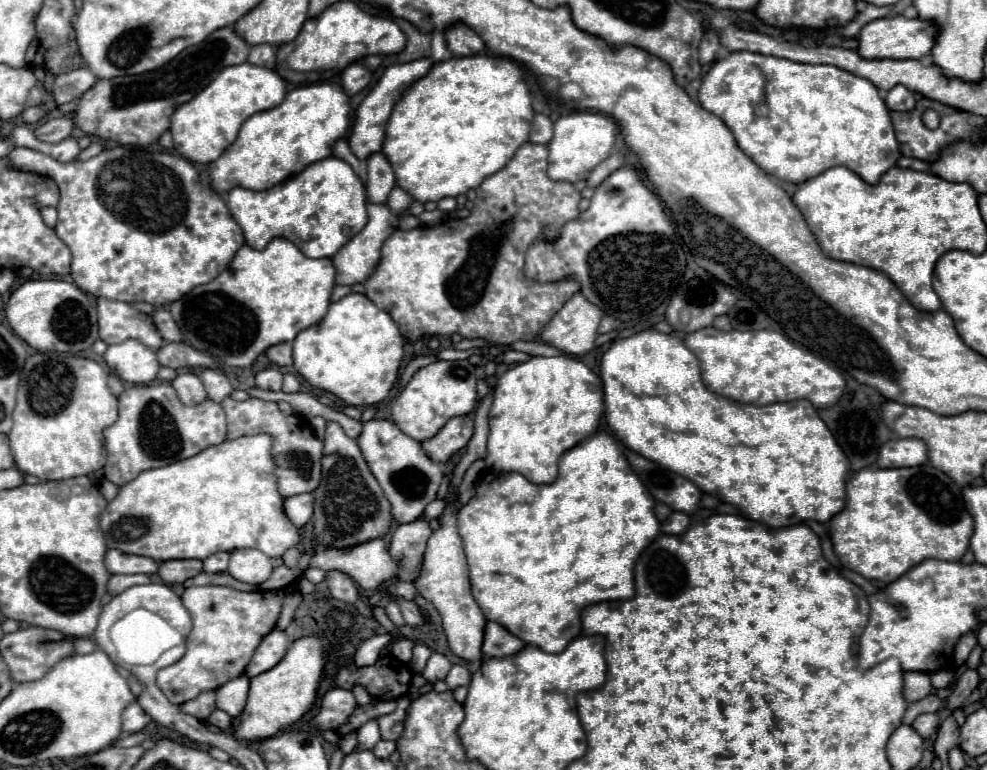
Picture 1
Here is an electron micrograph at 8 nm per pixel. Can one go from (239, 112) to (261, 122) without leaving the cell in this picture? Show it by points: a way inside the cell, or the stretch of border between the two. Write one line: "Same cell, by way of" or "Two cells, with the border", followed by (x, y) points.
Two cells, with the border (205, 166), (216, 161), (235, 142), (243, 123), (251, 115), (277, 107), (277, 105), (283, 102), (285, 95), (288, 93)

